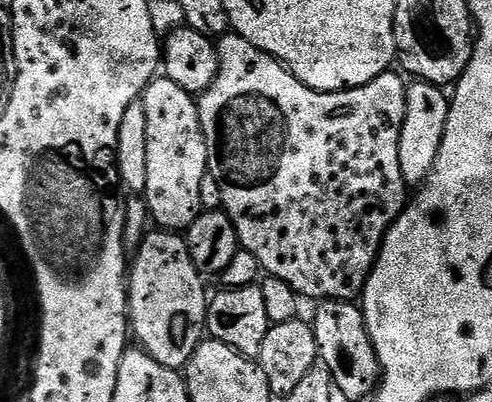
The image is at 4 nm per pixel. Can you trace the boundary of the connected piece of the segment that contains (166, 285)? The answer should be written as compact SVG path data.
M175 231L148 232L134 257L129 269L129 325L133 330L134 340L136 337L139 340L136 342L153 359L157 359L157 363L170 369L182 370L205 337L209 293L203 290L204 278L193 263L186 240Z

